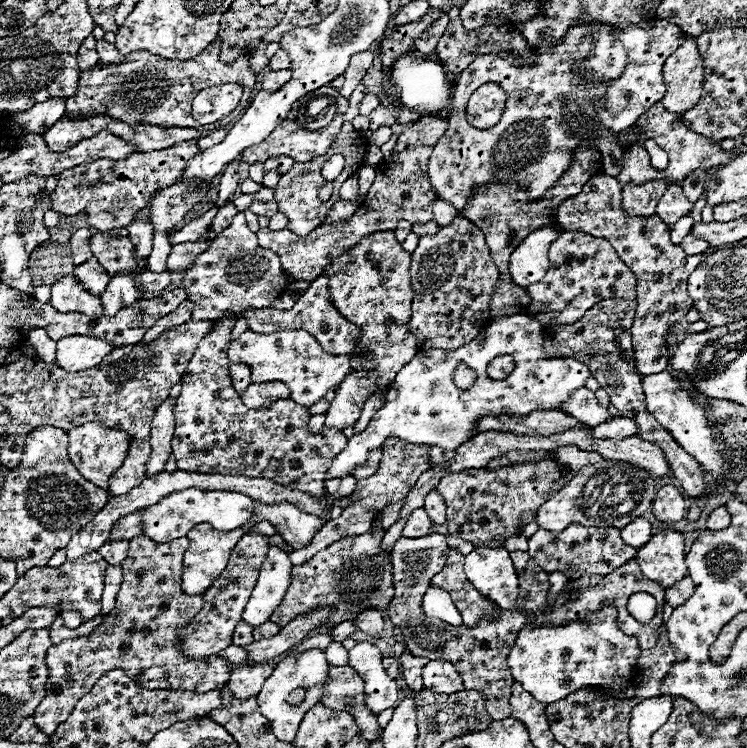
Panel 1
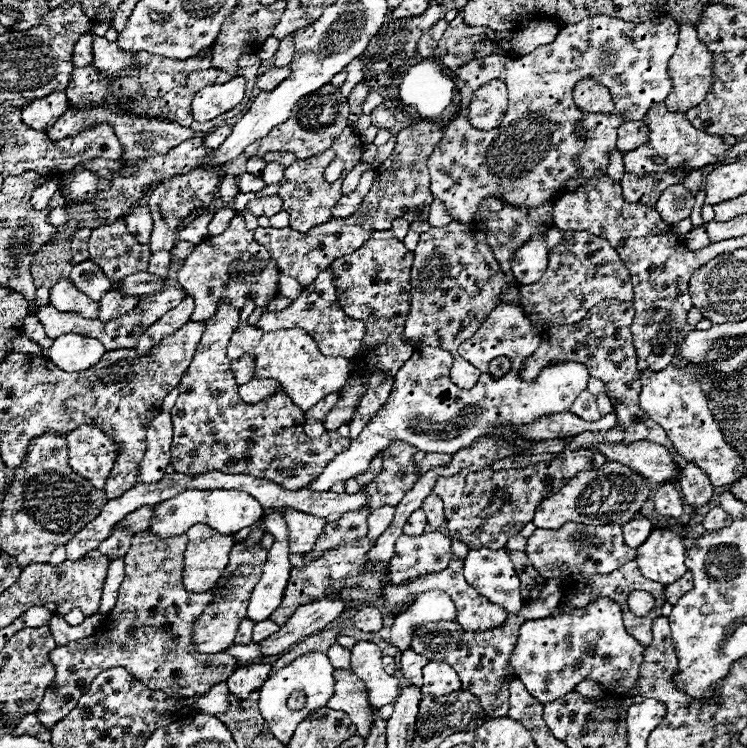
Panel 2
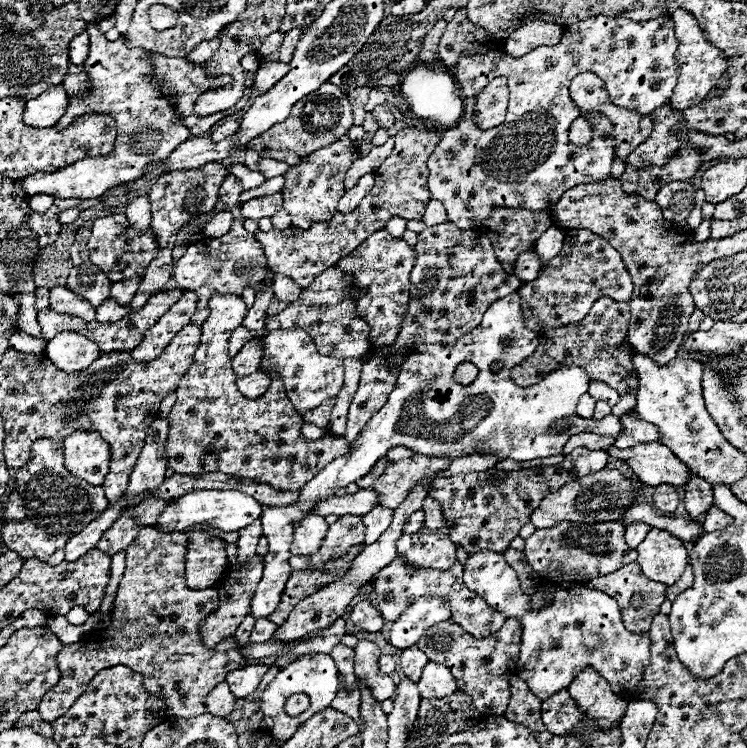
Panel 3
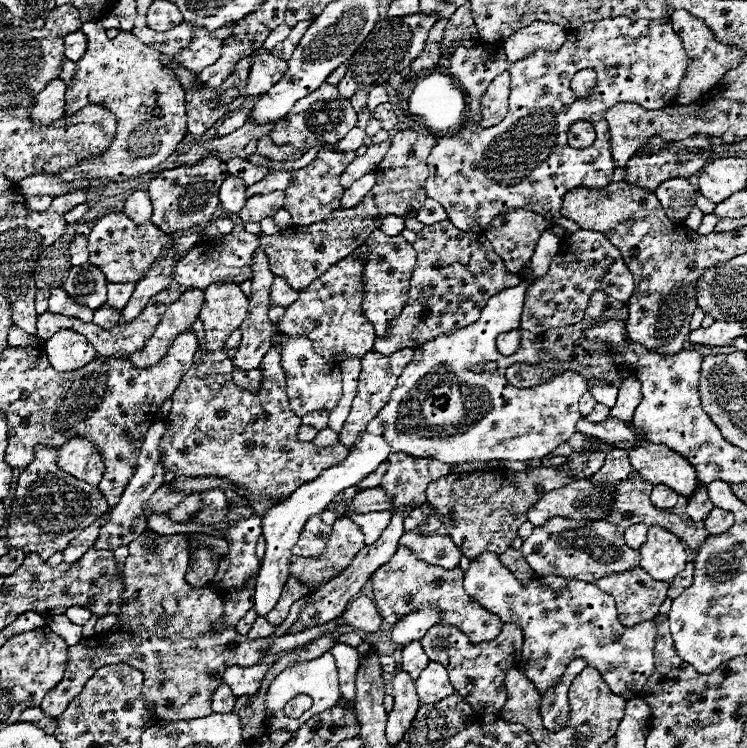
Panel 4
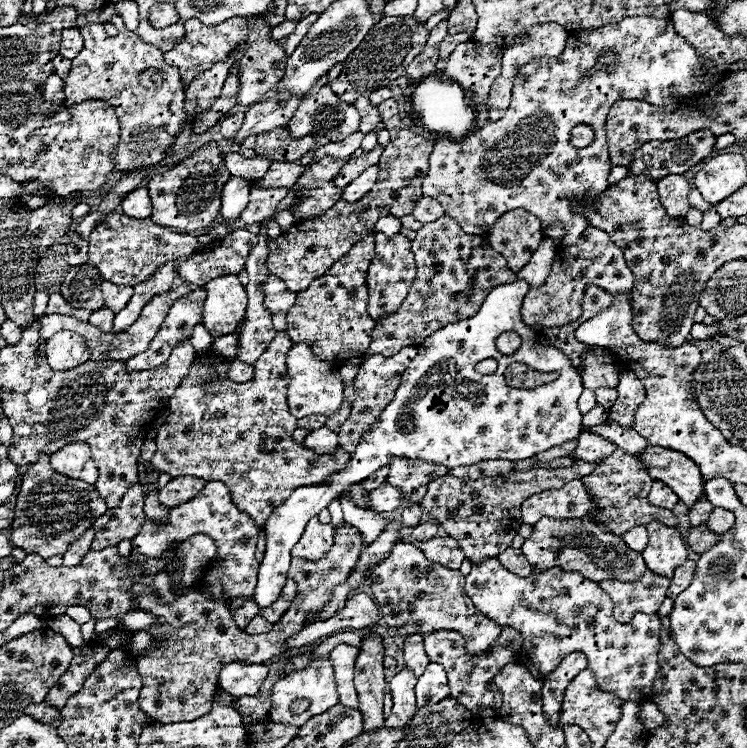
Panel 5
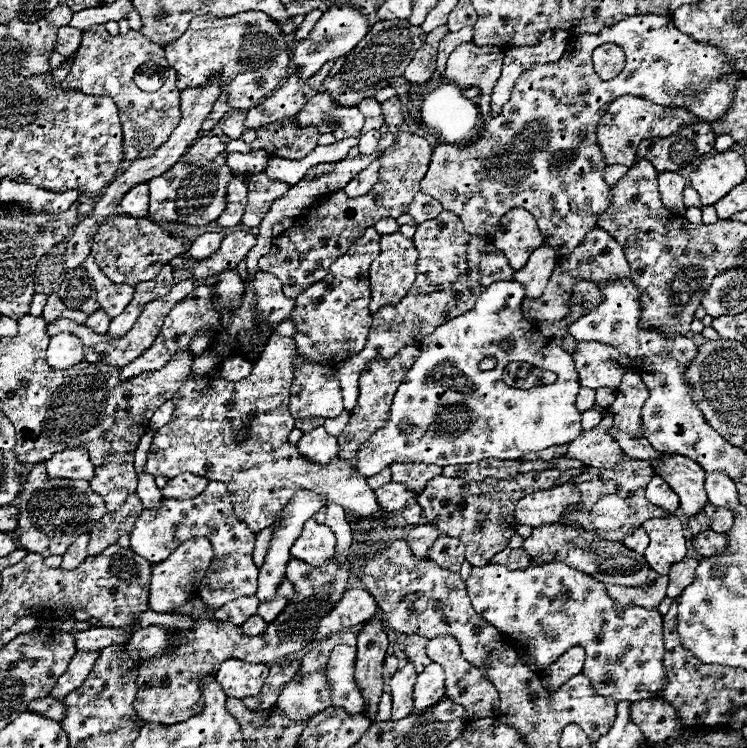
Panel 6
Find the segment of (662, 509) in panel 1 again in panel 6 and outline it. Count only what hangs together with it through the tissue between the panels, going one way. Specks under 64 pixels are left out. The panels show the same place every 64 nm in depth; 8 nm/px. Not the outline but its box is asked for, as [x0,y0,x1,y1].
[646,476,680,512]

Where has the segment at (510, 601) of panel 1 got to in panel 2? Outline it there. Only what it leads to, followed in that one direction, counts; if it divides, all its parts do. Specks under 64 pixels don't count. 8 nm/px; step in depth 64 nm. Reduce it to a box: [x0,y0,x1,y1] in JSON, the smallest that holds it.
[464,550,524,614]

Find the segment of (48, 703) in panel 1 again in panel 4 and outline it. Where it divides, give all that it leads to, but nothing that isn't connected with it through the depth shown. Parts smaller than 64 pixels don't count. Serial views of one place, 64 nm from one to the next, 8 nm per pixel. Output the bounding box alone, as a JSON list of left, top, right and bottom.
[40,530,308,722]

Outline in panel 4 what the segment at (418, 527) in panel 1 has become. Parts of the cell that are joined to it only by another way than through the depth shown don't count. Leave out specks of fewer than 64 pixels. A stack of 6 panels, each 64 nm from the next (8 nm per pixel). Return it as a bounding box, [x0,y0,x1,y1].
[404,508,424,532]

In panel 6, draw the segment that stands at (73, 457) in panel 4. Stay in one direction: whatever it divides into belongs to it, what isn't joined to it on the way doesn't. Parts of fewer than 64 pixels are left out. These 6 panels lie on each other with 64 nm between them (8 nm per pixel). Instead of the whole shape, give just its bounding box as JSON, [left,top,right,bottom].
[46,448,94,480]

